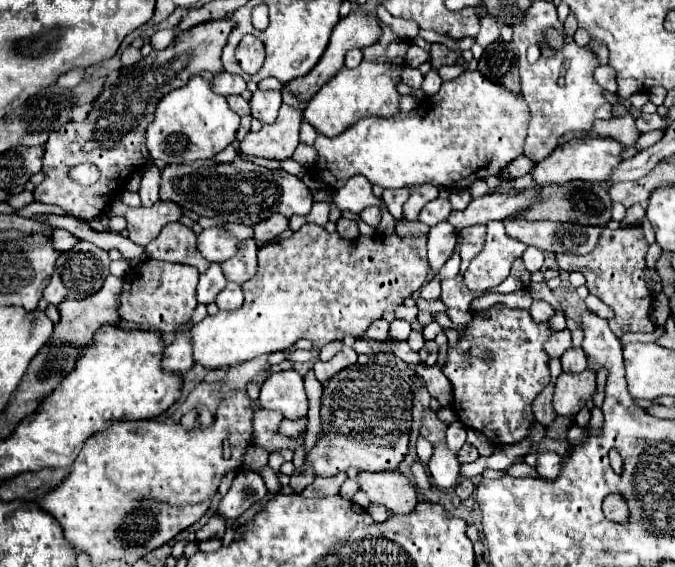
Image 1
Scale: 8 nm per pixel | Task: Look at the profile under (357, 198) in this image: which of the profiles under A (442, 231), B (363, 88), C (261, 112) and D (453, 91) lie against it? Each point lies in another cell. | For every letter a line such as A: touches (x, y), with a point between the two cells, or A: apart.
A: apart
B: apart
C: apart
D: touches (351, 177)

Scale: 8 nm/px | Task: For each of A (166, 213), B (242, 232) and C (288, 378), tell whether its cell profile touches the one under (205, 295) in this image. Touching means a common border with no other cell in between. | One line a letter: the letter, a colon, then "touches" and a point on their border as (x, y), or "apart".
A: apart
B: apart
C: apart

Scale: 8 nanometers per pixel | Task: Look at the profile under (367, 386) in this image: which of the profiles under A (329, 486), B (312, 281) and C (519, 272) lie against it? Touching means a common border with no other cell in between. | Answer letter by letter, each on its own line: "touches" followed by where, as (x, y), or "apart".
A: touches (330, 476)
B: apart
C: apart

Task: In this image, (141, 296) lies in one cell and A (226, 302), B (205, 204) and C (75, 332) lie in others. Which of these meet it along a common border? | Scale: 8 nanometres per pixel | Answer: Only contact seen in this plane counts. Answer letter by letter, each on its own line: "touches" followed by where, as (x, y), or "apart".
A: apart
B: apart
C: touches (119, 300)

